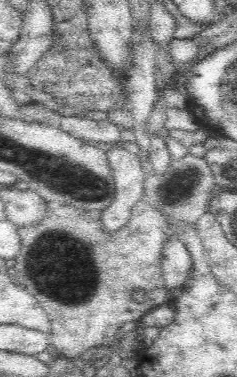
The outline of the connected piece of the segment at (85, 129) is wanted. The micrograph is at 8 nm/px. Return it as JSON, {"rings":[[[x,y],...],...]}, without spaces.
{"rings":[[[64,114],[52,116],[52,120],[59,129],[71,133],[75,138],[84,142],[105,142],[105,144],[118,144],[121,142],[122,125],[116,125],[105,120],[93,120],[79,114]]]}

